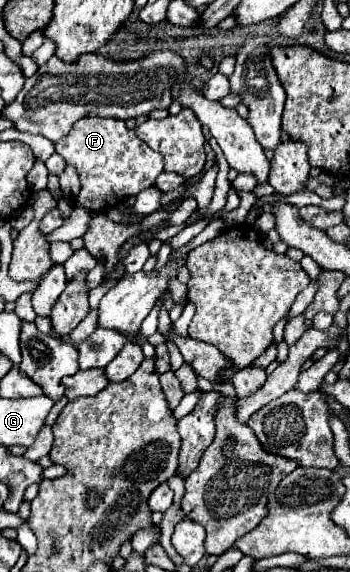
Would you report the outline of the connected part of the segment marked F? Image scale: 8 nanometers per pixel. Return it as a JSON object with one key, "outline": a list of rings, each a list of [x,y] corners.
{"outline":[[[82,118],[78,120],[70,134],[56,142],[56,152],[74,166],[82,190],[76,196],[74,204],[88,208],[90,212],[102,212],[114,208],[130,196],[136,196],[140,190],[152,186],[158,174],[164,170],[164,162],[156,150],[146,142],[140,142],[134,130],[128,130],[124,120],[118,118]]]}

